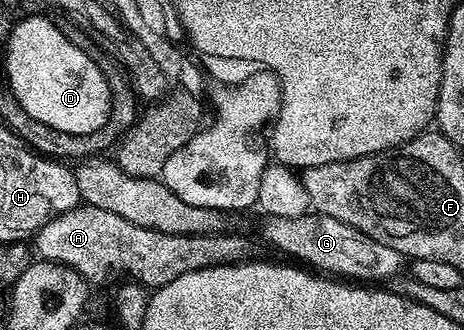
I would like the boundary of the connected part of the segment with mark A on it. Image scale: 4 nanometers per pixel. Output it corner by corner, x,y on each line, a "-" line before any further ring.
79,203
67,213
56,215
44,227
40,227
32,238
32,249
43,261
55,261
72,267
88,283
102,281
109,273
123,269
131,273
135,282
153,291
172,283
188,271
200,271
204,267
238,265
241,261
256,261
263,256
261,240
253,241
242,233
227,231
216,235
168,235
128,223
104,207
92,207

